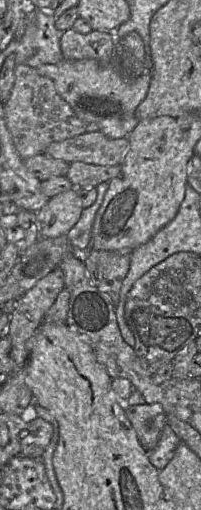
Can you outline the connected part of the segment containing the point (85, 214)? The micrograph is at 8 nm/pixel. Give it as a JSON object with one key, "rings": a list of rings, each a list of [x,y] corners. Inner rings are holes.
{"rings":[[[103,182],[96,187],[96,201],[90,207],[83,209],[80,219],[67,234],[67,238],[75,254],[83,256],[83,254],[91,248],[91,237],[95,216],[104,200],[108,187],[109,182]]]}

